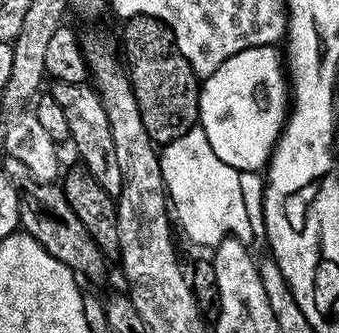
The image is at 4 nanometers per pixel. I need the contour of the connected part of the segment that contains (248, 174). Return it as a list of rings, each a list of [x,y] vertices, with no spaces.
[[[200,125],[194,126],[188,133],[182,134],[170,143],[165,144],[159,152],[161,175],[164,180],[167,196],[185,235],[196,245],[213,249],[223,239],[232,236],[246,246],[253,244],[254,235],[265,236],[264,225],[264,193],[266,180],[256,171],[237,171],[234,167],[224,164],[212,150],[207,134]]]

